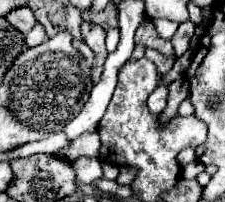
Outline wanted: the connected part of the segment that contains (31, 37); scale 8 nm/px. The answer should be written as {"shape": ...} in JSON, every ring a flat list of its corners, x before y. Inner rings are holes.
{"shape":[[39,22,35,24,33,29,25,35,26,47,34,47,44,41,44,37,47,35,43,25]]}

